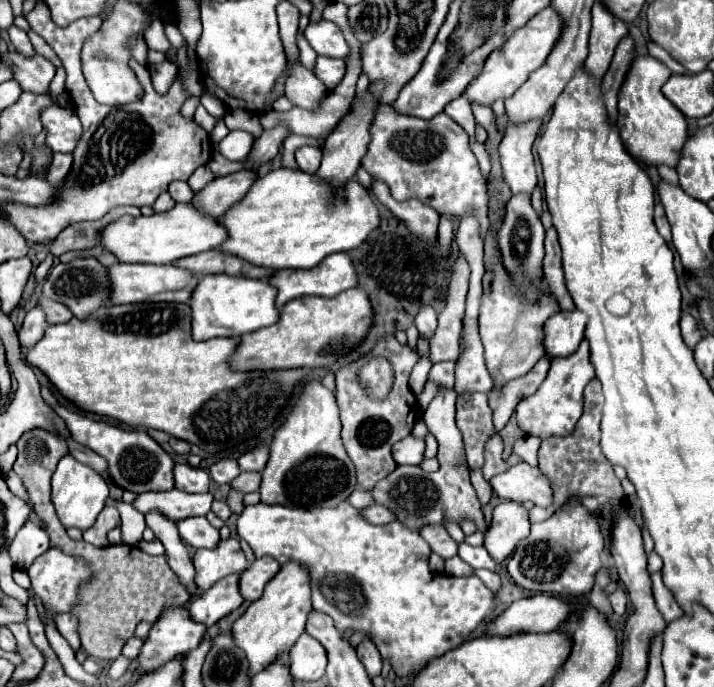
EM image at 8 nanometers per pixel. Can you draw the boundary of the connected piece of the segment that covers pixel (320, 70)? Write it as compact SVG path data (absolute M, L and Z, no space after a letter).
M318 57L316 59L316 69L314 75L328 87L328 91L332 91L346 73L346 63L342 59L330 59L330 57Z

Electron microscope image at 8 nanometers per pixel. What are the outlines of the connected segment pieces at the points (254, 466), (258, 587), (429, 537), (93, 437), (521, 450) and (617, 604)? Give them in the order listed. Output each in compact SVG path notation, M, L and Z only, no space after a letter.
M266 445L254 447L252 451L238 457L238 465L242 471L262 471L266 461L268 461L268 447Z
M272 557L256 559L240 577L240 593L244 595L244 599L246 601L260 599L264 585L270 579L274 579L278 571L280 571L280 563L276 563L276 559Z
M428 525L428 527L420 529L420 535L424 541L428 541L430 549L434 553L438 553L442 559L450 559L458 553L458 543L454 543L450 539L450 535L446 533L446 529L442 525Z
M52 399L50 405L66 421L74 441L78 441L84 447L90 447L94 453L98 453L100 457L104 457L108 461L108 473L114 479L114 483L120 485L122 489L128 489L128 491L136 489L132 493L140 493L140 489L170 491L174 487L174 475L172 475L174 461L148 433L144 433L144 431L124 431L116 425L104 423L104 421L94 421L90 417L84 417L84 415L76 413L76 411L60 407L56 403L56 399Z
M528 435L524 439L520 439L516 445L514 445L514 453L520 455L522 461L526 461L528 465L536 465L536 451L540 447L540 437L536 435Z
M616 589L614 593L608 595L608 599L610 599L612 609L614 609L616 615L624 615L626 613L626 609L628 609L628 595L626 595L624 589Z

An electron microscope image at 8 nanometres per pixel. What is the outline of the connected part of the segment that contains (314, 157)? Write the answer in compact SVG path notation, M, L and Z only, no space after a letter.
M304 145L296 151L298 167L304 173L314 173L320 167L320 157L322 157L322 151L318 147L312 147L312 145Z

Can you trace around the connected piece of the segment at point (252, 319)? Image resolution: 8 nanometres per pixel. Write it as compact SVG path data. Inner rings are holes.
M206 275L198 281L192 293L192 339L206 341L214 337L240 337L244 333L258 331L278 321L278 309L274 307L276 289L260 279L232 277L232 275Z

